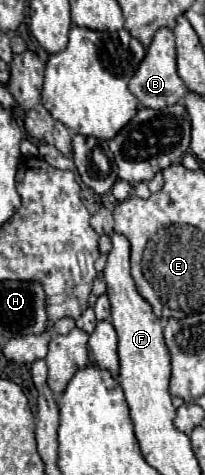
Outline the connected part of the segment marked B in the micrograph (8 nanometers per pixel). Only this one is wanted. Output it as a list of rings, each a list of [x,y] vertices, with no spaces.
[[[163,27],[155,33],[153,43],[147,47],[147,55],[143,59],[143,63],[139,65],[139,69],[135,71],[135,75],[131,77],[131,93],[137,97],[137,101],[143,107],[151,107],[151,109],[159,109],[159,107],[167,107],[173,103],[179,103],[185,95],[187,95],[187,87],[183,85],[183,81],[177,75],[177,63],[175,63],[175,35],[171,29]]]

